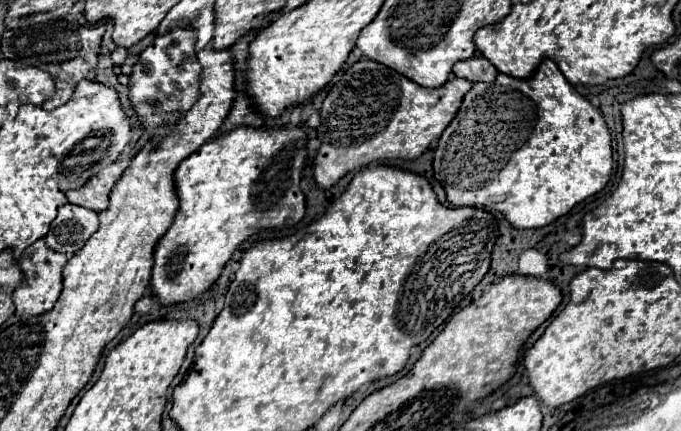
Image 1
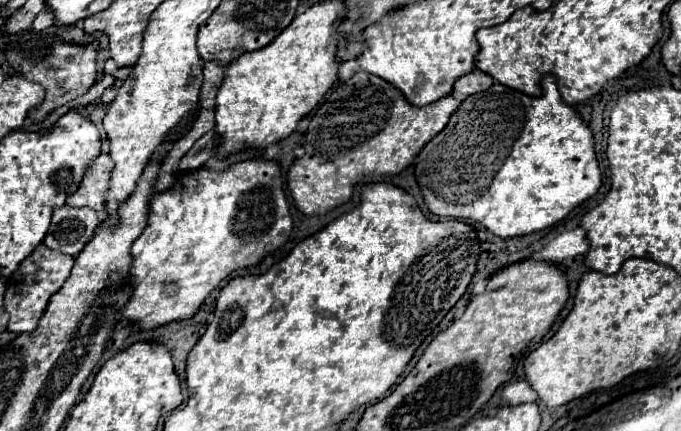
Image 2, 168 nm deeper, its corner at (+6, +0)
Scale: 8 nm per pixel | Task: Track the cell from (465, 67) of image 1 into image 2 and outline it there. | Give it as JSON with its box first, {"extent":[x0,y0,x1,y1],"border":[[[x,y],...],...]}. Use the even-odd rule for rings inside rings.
{"extent":[454,69,494,97],"border":[[[474,69],[472,73],[468,75],[462,75],[456,85],[454,85],[454,91],[462,97],[468,97],[468,95],[474,95],[474,93],[480,93],[480,91],[486,91],[488,87],[492,87],[494,79],[478,69]]]}

